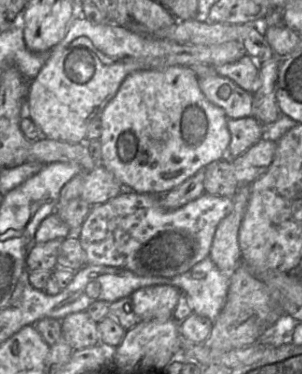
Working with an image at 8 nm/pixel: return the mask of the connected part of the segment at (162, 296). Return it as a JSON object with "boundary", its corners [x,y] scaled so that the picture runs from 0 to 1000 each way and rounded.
{"boundary":[[[563,762],[464,770],[434,789],[440,829],[464,856],[553,858],[596,794],[596,775]]]}

